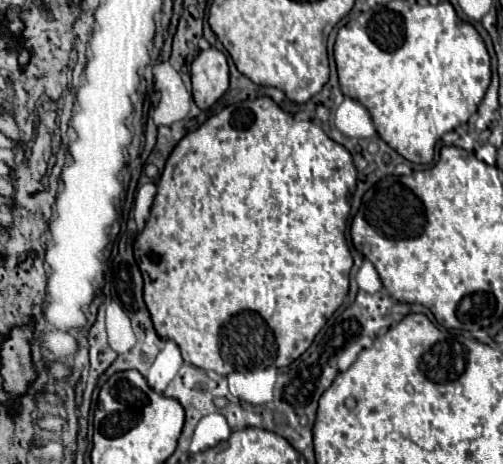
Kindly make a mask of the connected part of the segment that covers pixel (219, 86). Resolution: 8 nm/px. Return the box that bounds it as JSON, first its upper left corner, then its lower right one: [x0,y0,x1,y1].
[191,48,229,110]

